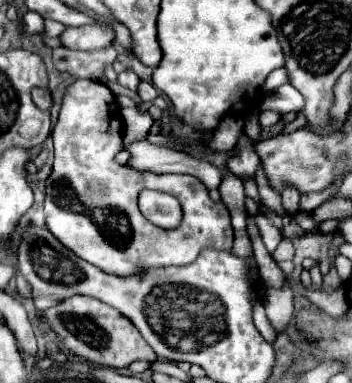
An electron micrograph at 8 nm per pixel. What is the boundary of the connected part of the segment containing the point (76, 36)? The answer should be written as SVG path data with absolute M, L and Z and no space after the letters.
M80 26L80 28L66 28L60 40L62 46L72 50L98 50L112 44L114 34L100 26Z

